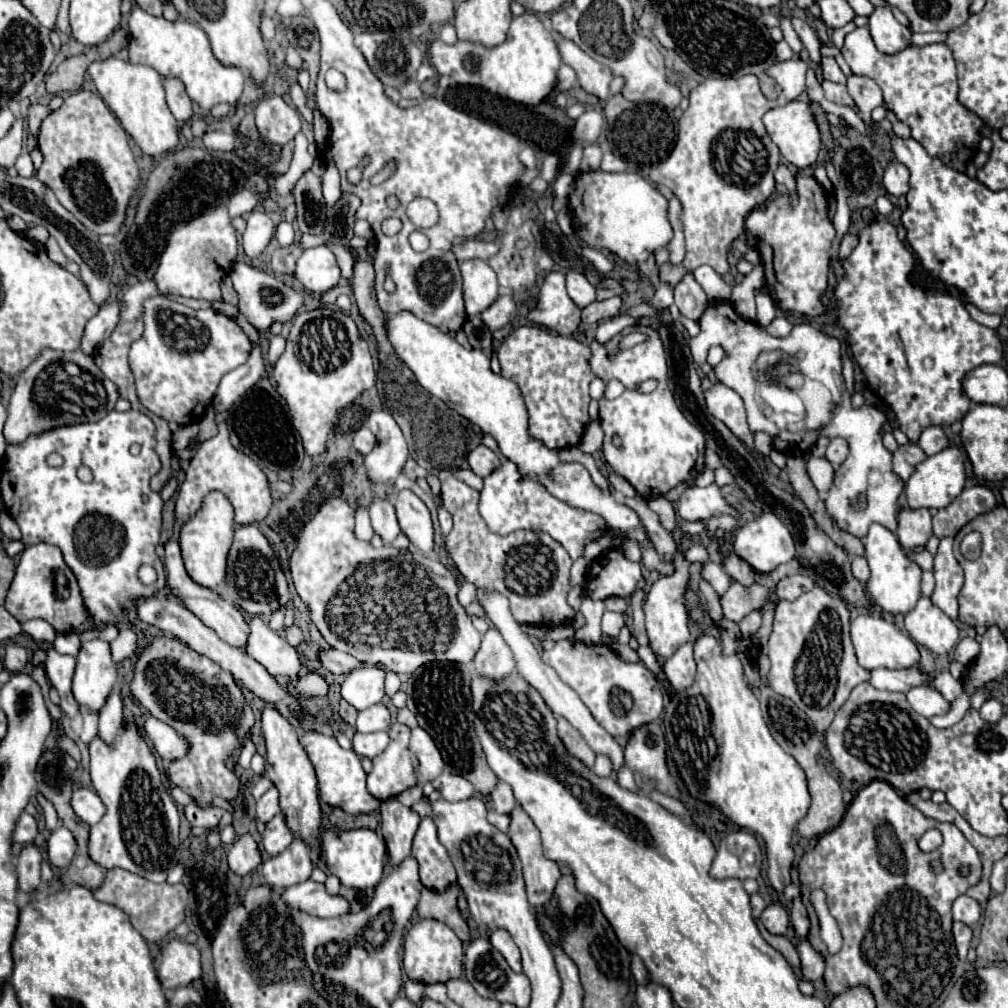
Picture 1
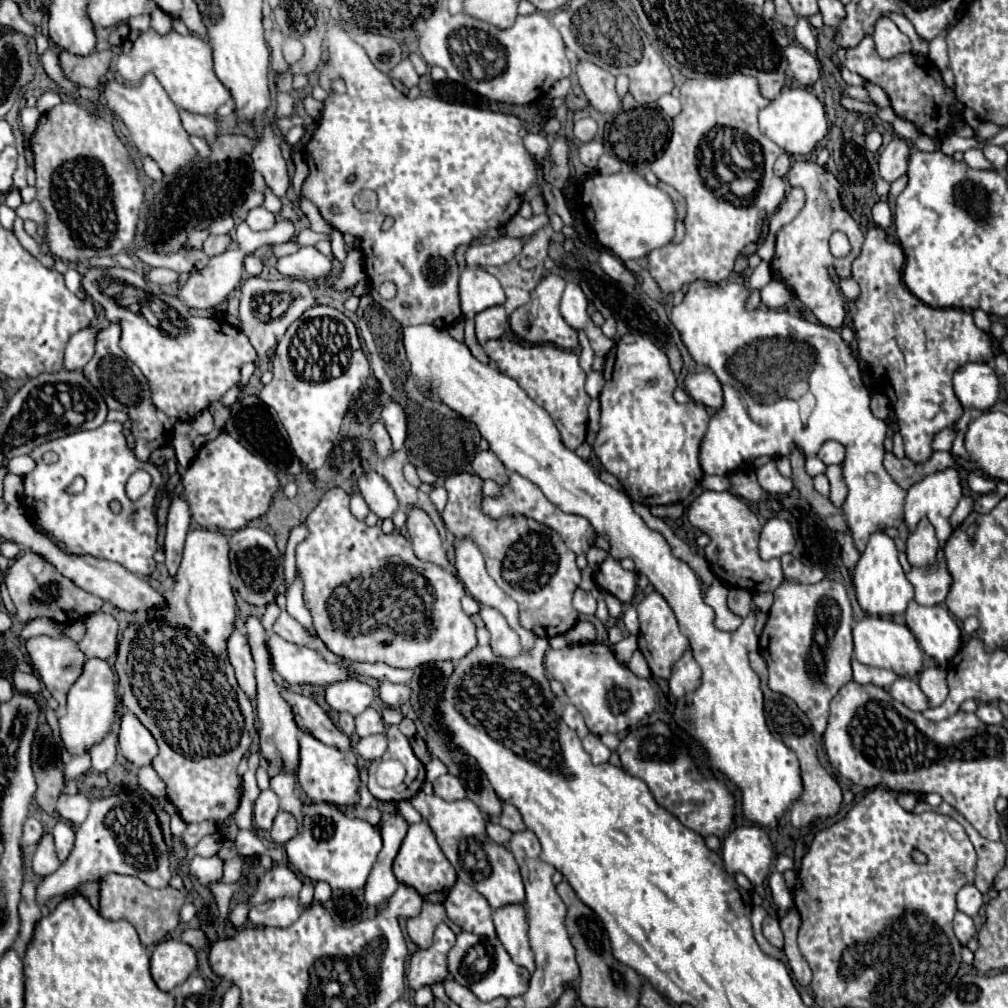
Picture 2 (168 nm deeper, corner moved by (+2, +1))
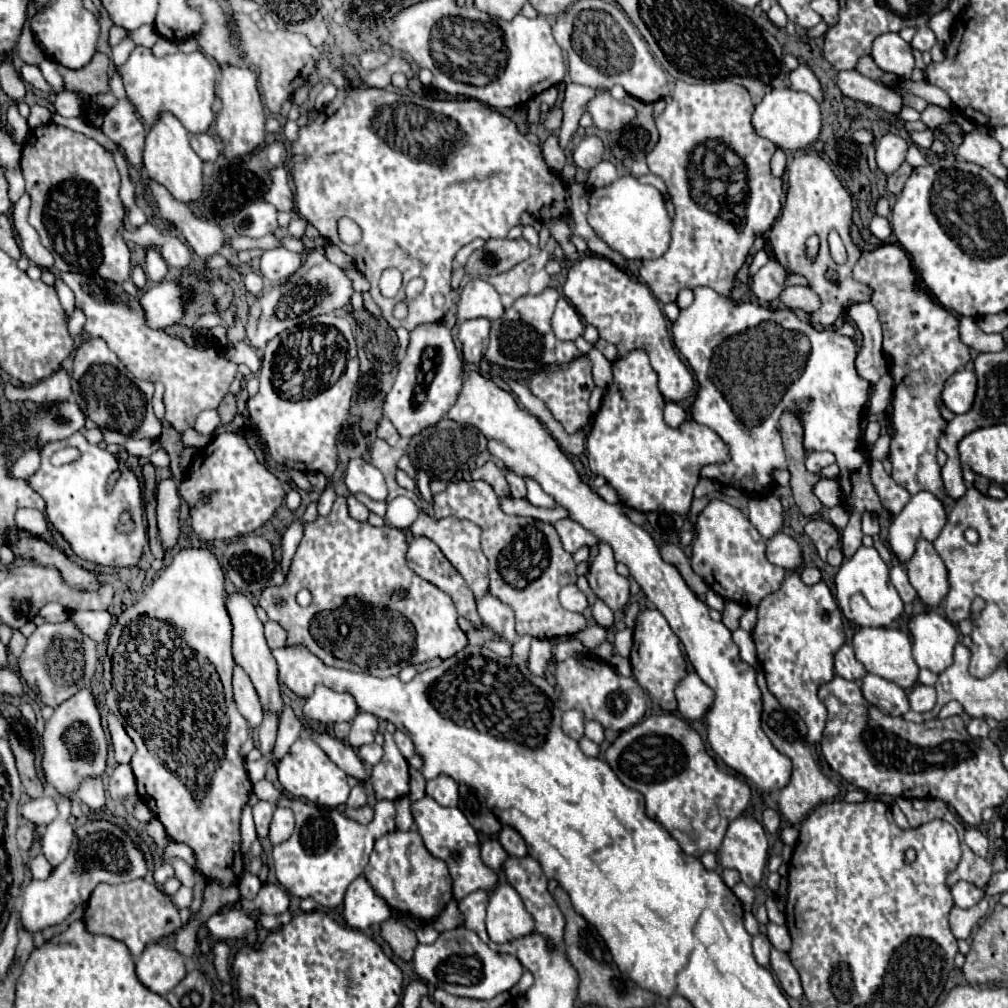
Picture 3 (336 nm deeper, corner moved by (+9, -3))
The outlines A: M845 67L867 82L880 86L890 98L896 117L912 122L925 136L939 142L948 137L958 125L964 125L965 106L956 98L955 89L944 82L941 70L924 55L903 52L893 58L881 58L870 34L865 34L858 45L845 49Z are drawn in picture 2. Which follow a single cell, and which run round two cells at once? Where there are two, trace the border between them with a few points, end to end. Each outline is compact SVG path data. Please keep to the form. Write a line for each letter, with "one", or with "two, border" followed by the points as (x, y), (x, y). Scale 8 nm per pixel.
A: one

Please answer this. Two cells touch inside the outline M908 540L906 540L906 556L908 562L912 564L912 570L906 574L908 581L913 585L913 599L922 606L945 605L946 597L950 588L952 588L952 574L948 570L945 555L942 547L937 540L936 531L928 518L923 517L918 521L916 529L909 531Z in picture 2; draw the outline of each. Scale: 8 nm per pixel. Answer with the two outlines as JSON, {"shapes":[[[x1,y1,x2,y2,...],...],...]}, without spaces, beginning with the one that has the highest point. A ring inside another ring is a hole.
{"shapes":[[[923,517,918,521,916,529,909,531,906,540,906,556,908,562,915,568,927,568,937,561,937,553,942,550,937,540,936,531,928,518]],[[942,550,937,553,933,565,923,569,912,567,906,577,913,585,913,599,918,604,928,607,945,605,953,578]]]}

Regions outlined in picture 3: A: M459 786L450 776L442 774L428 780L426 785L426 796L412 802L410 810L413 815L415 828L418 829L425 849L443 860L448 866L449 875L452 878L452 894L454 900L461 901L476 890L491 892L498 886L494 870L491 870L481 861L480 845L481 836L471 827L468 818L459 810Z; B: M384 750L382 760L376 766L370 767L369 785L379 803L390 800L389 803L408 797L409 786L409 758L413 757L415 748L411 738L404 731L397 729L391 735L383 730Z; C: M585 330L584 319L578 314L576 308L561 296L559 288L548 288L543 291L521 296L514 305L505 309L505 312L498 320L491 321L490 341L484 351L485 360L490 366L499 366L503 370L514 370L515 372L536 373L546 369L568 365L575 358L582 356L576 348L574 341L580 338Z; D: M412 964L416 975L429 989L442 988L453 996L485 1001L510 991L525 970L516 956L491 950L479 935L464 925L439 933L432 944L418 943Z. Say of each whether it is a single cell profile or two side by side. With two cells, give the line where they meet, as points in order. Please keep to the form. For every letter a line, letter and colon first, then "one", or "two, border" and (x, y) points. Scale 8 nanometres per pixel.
A: two, border (426, 795), (428, 794), (441, 805), (457, 807)
B: two, border (393, 735), (392, 738), (396, 748), (407, 760)
C: two, border (561, 296), (556, 301), (550, 326), (552, 332), (559, 339), (573, 342)
D: one

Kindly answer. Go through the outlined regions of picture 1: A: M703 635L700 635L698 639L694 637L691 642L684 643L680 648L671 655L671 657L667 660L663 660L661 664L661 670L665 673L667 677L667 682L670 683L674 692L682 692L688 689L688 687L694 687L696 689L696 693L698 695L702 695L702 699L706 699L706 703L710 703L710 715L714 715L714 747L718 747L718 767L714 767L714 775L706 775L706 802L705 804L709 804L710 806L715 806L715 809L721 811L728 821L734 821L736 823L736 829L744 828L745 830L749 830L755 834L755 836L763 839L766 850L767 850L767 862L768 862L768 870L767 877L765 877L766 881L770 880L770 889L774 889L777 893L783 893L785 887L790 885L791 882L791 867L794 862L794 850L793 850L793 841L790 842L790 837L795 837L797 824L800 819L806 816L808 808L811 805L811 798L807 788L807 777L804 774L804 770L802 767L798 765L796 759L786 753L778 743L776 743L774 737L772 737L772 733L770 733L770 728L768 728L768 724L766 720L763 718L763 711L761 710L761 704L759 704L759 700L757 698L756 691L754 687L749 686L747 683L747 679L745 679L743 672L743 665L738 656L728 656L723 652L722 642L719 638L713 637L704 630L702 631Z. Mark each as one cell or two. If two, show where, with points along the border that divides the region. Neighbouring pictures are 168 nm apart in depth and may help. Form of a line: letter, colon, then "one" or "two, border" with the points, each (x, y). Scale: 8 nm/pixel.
A: two, border (693, 640), (692, 656), (696, 668), (691, 686)

